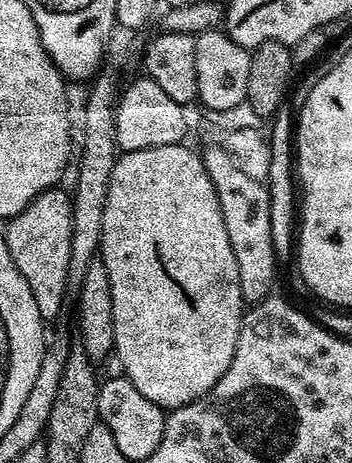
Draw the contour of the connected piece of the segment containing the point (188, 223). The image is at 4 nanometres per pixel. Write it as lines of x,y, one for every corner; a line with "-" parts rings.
181,142
117,155
108,183
106,210
102,210
102,238
98,253
98,259
106,266
106,274
110,278
110,298
114,298
115,359
120,359
120,364
124,367
121,368
123,375
134,382
134,386
138,386
138,390
142,390
142,394
146,394
150,402
165,410
181,408
200,400
218,382
218,378
222,378
222,374
230,370
230,362
238,346
240,324
244,321
246,311
242,286
238,282
238,258
234,258
230,234
226,234
226,222
222,222
222,206
218,202
216,187
214,182
210,182
210,174
206,174
201,153
191,152
186,145
187,143

